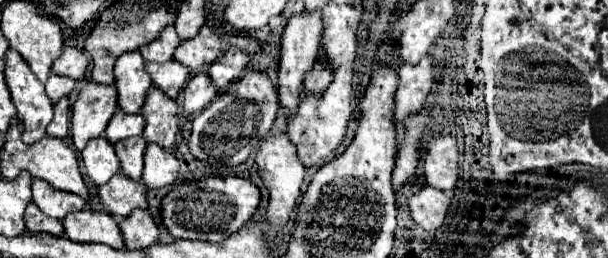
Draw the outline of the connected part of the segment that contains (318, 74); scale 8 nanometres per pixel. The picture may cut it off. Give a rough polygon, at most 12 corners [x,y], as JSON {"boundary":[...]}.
{"boundary":[[320,61],[306,75],[304,95],[324,91],[332,81],[330,67]]}

